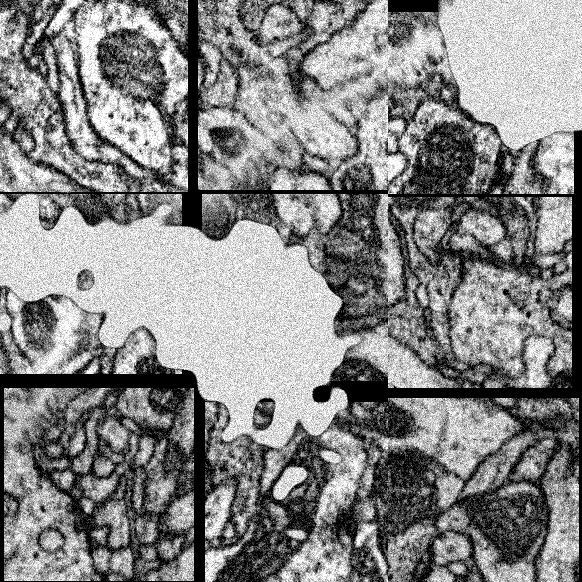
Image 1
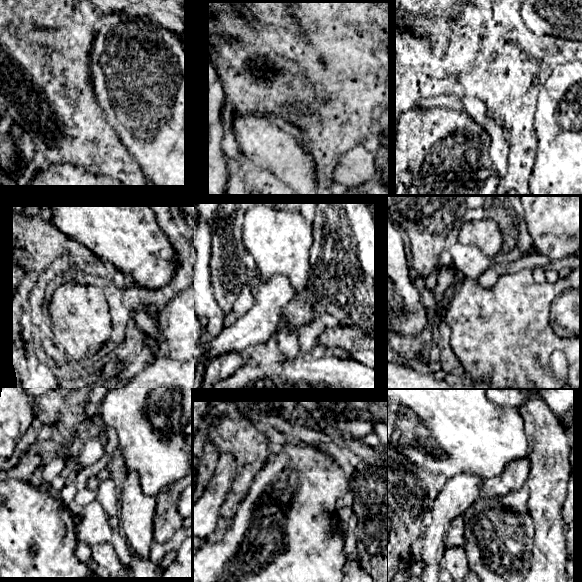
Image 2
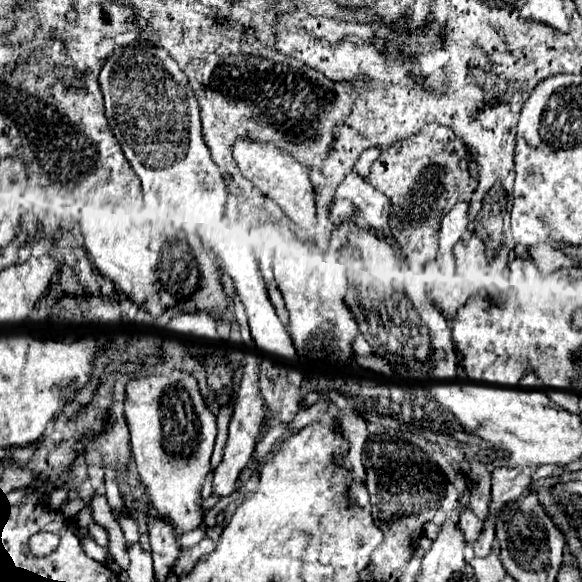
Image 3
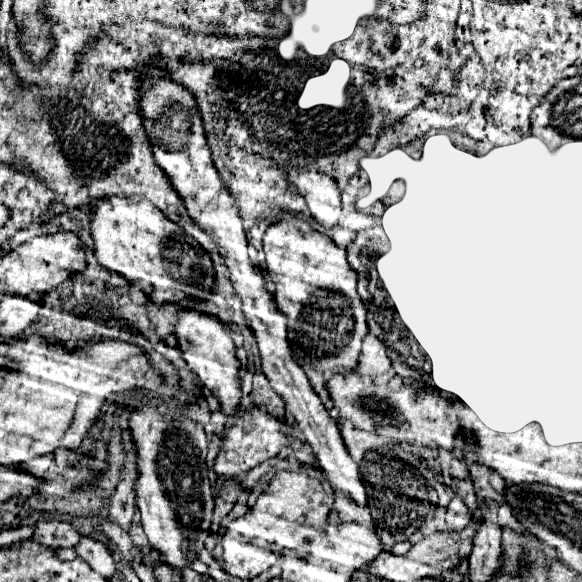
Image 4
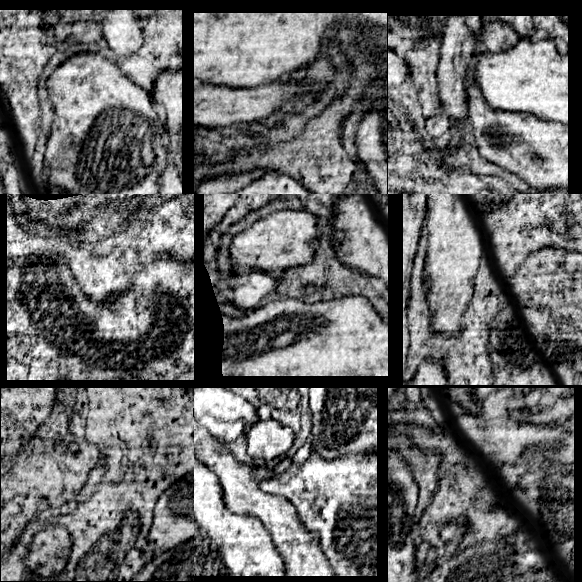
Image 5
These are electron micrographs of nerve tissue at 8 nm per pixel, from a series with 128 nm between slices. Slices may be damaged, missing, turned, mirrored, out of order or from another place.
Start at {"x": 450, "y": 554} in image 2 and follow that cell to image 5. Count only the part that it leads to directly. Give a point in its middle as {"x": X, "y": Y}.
{"x": 438, "y": 125}

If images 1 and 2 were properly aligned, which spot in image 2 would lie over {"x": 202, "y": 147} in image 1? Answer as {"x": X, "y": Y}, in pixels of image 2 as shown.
{"x": 219, "y": 148}

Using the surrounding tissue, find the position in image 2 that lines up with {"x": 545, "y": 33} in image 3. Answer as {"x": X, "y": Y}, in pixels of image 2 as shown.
{"x": 561, "y": 25}

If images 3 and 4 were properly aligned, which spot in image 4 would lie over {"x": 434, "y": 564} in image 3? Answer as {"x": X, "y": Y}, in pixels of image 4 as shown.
{"x": 425, "y": 575}

